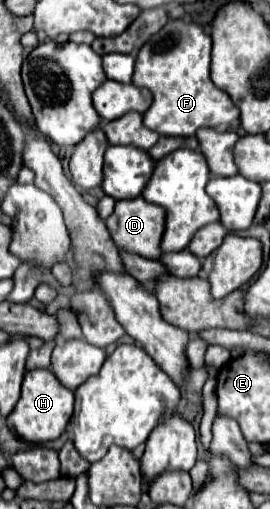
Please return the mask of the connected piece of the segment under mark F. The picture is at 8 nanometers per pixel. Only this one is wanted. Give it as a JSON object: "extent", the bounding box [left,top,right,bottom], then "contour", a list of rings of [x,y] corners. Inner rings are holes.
{"extent":[133,19,239,137],"contour":[[[171,19],[157,35],[153,35],[135,59],[133,83],[153,93],[151,107],[143,113],[145,127],[159,135],[191,137],[201,127],[231,125],[239,117],[239,109],[231,97],[217,89],[209,77],[211,37],[193,21]]]}

